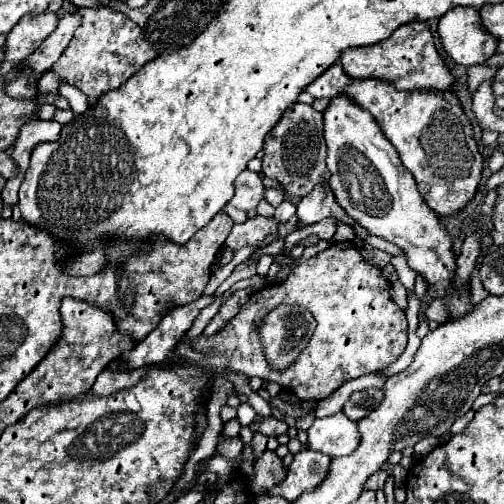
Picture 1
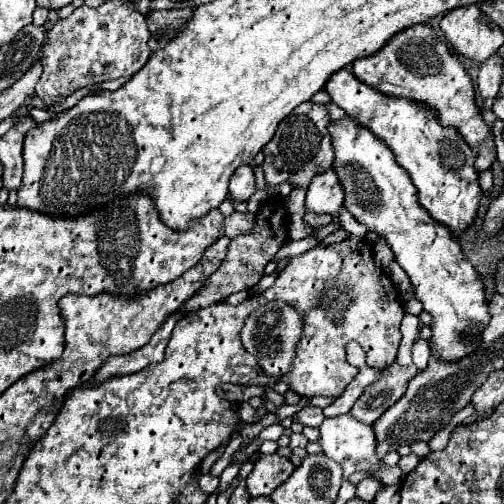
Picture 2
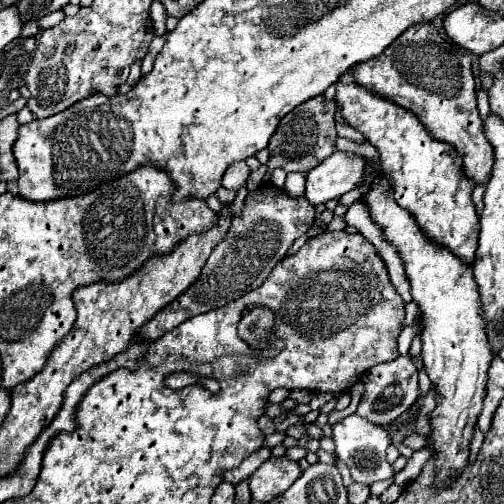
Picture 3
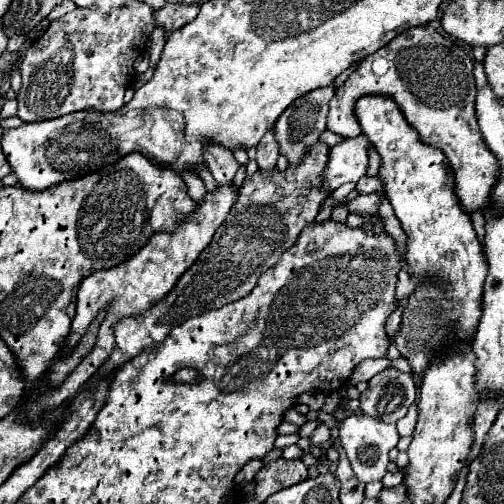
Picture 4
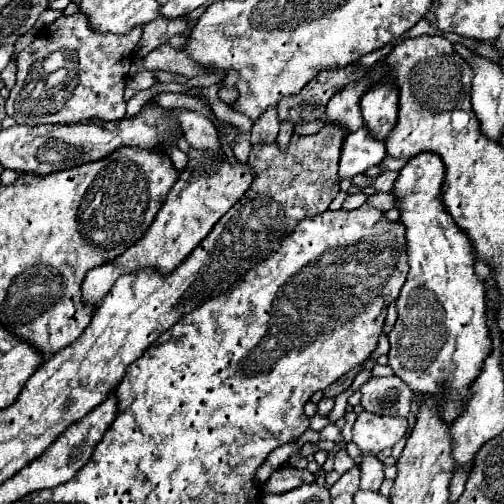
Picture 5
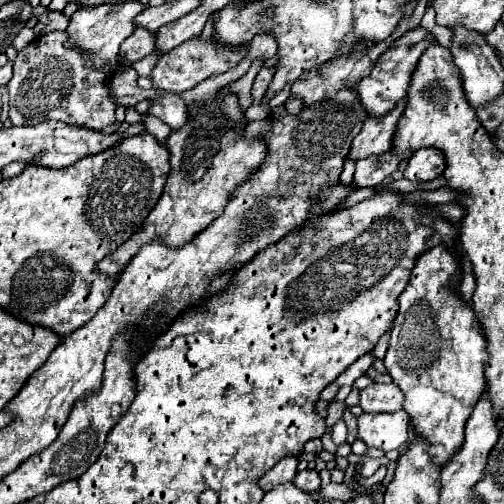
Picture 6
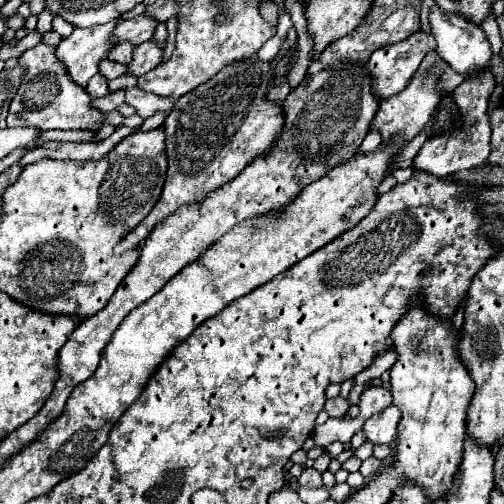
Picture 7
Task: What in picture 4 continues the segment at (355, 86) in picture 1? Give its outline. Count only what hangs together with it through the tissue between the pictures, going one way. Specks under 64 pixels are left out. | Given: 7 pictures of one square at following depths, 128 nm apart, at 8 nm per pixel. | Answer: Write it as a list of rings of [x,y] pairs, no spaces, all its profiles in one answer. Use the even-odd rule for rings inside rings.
[[[362,96],[356,102],[356,118],[364,136],[382,156],[380,178],[384,192],[408,238],[408,272],[416,286],[422,288],[408,296],[402,324],[394,338],[400,356],[410,362],[412,374],[422,376],[454,336],[464,344],[472,344],[482,312],[482,284],[488,272],[486,258],[470,216],[456,200],[454,176],[444,152],[418,140],[416,130],[408,126],[402,110],[390,96]]]

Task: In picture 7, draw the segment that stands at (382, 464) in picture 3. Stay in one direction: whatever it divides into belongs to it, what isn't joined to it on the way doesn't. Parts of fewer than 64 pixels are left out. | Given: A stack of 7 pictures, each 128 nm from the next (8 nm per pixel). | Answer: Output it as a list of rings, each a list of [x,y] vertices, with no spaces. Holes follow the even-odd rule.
[[[390,406],[384,412],[374,414],[364,422],[366,438],[372,444],[392,444],[396,440],[396,428],[398,428],[400,416],[402,412],[396,406]]]

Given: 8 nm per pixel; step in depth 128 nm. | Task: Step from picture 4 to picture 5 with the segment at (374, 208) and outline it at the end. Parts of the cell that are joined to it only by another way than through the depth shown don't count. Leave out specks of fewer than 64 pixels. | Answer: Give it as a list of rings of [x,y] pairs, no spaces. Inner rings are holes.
[[[378,192],[378,194],[374,194],[374,196],[368,196],[368,204],[372,204],[374,208],[386,212],[397,207],[397,200],[392,192],[388,192],[388,194],[380,194],[380,192]]]

